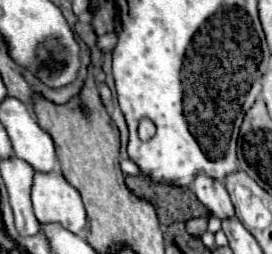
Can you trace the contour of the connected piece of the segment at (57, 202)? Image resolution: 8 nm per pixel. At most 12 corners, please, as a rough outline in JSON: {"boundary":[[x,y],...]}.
{"boundary":[[61,172],[35,174],[31,200],[41,224],[77,236],[87,218]]}

